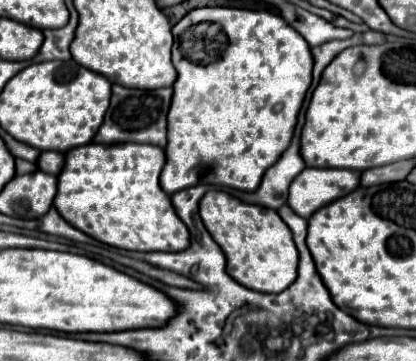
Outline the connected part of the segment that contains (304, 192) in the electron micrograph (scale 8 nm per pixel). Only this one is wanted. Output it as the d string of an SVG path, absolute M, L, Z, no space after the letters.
M304 169L290 185L288 205L296 215L308 219L318 207L348 195L358 187L360 173L348 169Z

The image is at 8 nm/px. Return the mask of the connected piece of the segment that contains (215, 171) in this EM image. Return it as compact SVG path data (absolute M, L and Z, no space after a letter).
M234 7L194 9L172 27L172 33L172 63L178 79L168 111L166 165L160 175L162 189L172 195L186 187L206 183L254 191L264 171L290 145L298 111L312 81L310 45L280 15Z

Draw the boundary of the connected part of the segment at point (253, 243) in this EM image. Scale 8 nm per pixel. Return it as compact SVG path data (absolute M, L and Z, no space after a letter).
M208 191L200 201L200 219L226 255L228 275L246 289L280 293L296 279L298 251L288 225L276 211L248 205L224 191Z

